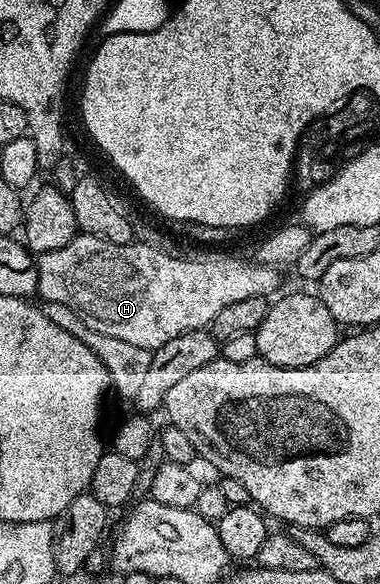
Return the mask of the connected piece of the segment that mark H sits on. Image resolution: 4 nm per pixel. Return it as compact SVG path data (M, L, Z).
M80 232L69 243L65 243L65 247L57 247L57 251L38 254L36 290L43 301L65 303L65 307L73 307L75 316L85 323L85 327L89 327L93 331L101 331L101 335L113 335L113 339L121 339L125 343L134 343L137 347L145 347L154 351L160 349L165 343L169 343L169 339L177 339L177 335L181 335L185 331L207 329L217 315L217 311L221 311L221 307L229 307L229 303L237 303L237 299L249 299L250 297L270 298L272 296L271 292L279 285L280 270L276 266L265 265L255 259L246 261L243 257L234 257L231 253L223 252L227 251L207 251L204 252L207 253L204 257L183 257L184 255L157 251L157 247L149 247L138 243L130 245L109 243L105 239L97 239L93 235Z

